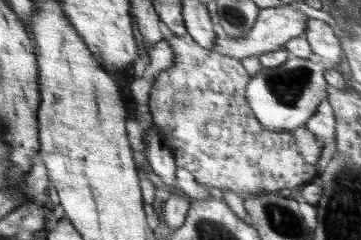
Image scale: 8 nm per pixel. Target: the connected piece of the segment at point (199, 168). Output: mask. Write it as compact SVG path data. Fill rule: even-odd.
M171 36L168 43L173 47L174 63L157 74L150 90L149 109L152 122L164 138L166 147L173 153L176 166L191 172L195 180L207 190L220 188L223 192L237 194L243 200L256 197L259 193L275 193L283 188L295 191L317 179L318 171L305 162L291 131L265 130L253 116L245 98L245 89L251 76L240 59L223 56L197 43L185 43L178 40L177 36ZM176 94L184 96L183 105L175 103Z

